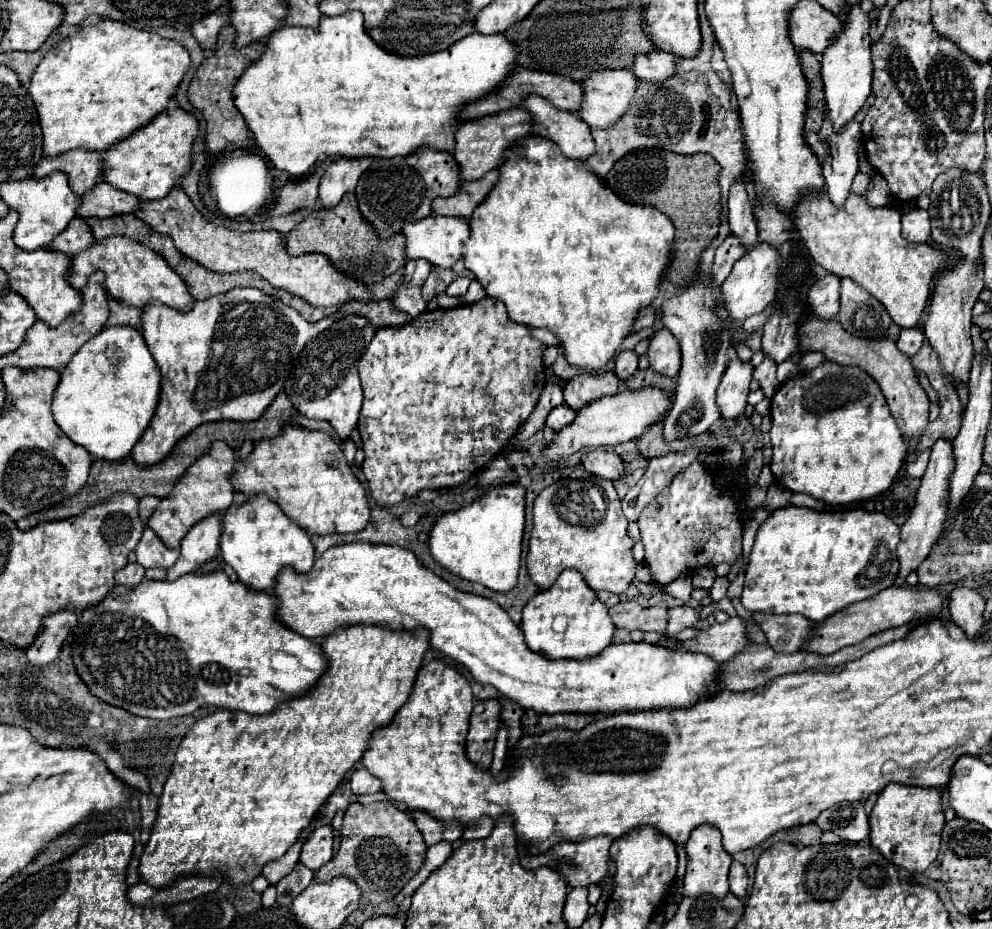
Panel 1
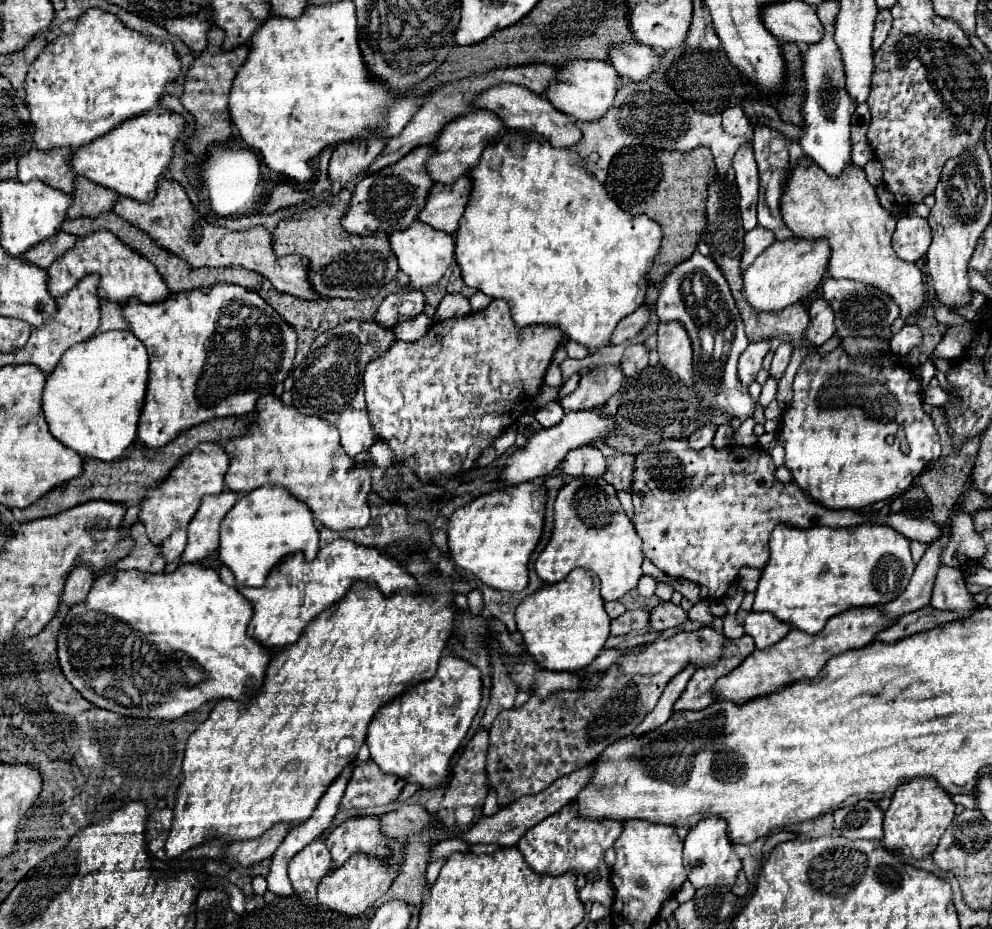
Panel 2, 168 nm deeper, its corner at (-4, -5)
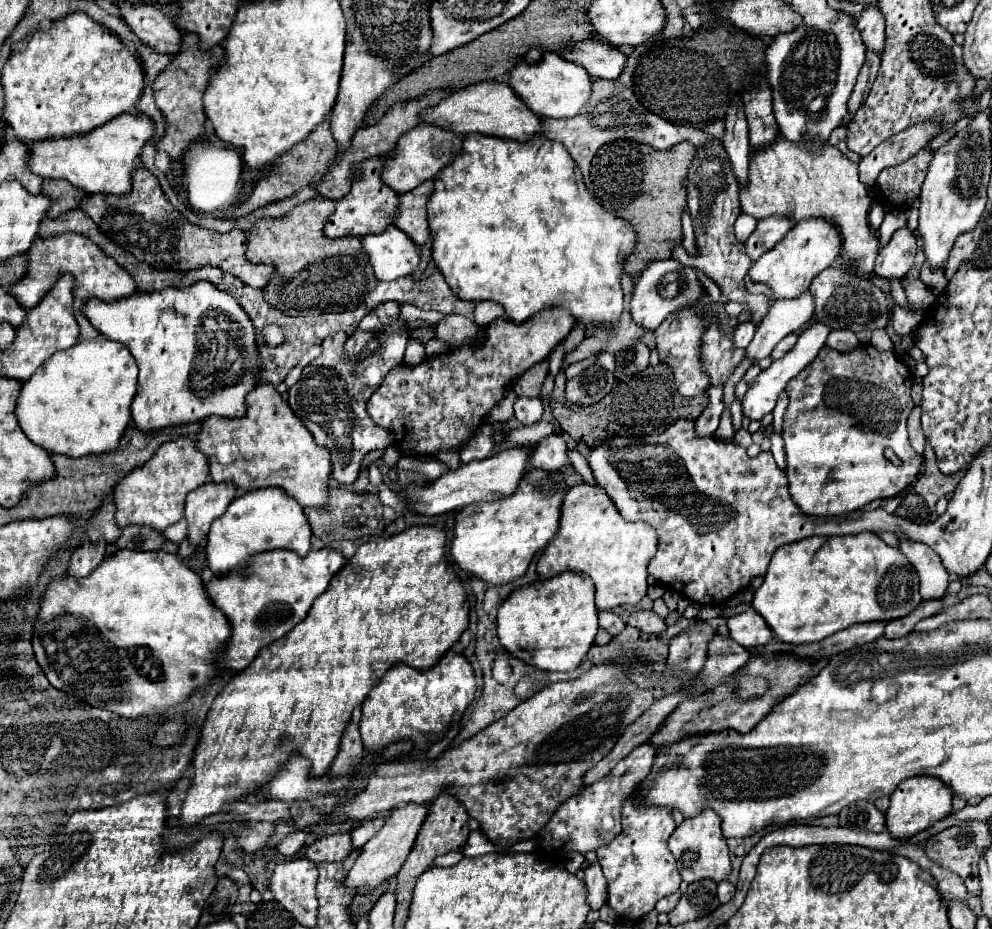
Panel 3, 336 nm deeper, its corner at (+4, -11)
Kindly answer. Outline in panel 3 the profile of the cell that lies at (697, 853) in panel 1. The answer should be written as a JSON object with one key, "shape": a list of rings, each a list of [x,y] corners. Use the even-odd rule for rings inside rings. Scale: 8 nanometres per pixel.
{"shape":[[[703,811],[703,815],[697,815],[695,819],[685,819],[671,835],[669,849],[677,861],[677,869],[687,883],[695,883],[701,879],[713,879],[715,883],[727,879],[731,873],[731,859],[727,841],[721,835],[721,819],[715,815],[715,811]]]}

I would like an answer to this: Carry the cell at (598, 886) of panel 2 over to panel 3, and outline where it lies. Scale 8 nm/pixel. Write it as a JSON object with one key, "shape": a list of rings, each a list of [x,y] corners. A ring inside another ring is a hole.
{"shape":[[[591,863],[585,869],[585,885],[587,885],[587,903],[593,911],[601,909],[607,901],[607,883],[599,863]]]}

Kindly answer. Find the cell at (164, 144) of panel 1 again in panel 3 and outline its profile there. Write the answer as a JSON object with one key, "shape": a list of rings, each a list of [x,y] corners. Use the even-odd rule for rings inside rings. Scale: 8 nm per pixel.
{"shape":[[[143,113],[117,115],[107,127],[99,127],[83,139],[59,139],[59,143],[31,143],[31,171],[47,179],[67,179],[87,193],[109,193],[125,197],[131,193],[131,175],[141,163],[147,141],[155,135],[155,123]]]}

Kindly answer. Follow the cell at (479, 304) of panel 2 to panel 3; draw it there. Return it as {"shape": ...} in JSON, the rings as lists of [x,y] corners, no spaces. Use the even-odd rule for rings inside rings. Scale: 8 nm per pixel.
{"shape":[[[479,301],[479,303],[475,303],[473,317],[475,317],[475,323],[477,323],[479,327],[485,327],[487,323],[491,323],[491,321],[495,321],[497,317],[503,317],[503,315],[505,315],[503,307],[499,307],[499,305],[493,303],[493,301]]]}

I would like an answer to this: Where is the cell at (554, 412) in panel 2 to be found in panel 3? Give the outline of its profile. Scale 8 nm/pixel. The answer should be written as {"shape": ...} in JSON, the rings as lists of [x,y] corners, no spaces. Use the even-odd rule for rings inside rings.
{"shape":[[[517,397],[515,401],[515,417],[521,425],[535,425],[543,417],[543,403],[539,397],[527,399],[527,397]]]}

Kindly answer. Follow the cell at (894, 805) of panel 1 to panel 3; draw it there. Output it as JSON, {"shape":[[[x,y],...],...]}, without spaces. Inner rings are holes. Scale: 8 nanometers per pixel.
{"shape":[[[919,775],[919,777],[905,779],[903,783],[899,783],[899,787],[891,795],[891,805],[885,813],[887,831],[891,833],[893,839],[899,839],[899,841],[919,835],[921,831],[943,821],[951,813],[951,797],[953,797],[951,791],[943,783],[939,783],[939,779],[935,777]]]}

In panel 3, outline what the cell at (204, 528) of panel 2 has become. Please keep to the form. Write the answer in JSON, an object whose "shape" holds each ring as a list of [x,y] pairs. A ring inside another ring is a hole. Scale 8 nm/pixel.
{"shape":[[[207,481],[203,487],[197,487],[195,491],[191,491],[191,495],[187,495],[185,519],[187,519],[187,541],[191,547],[197,547],[207,539],[211,521],[227,511],[235,495],[237,491],[235,487],[231,487],[231,483],[213,483],[213,481]]]}

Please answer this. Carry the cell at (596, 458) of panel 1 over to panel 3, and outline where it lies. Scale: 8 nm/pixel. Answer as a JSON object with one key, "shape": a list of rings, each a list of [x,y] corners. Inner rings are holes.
{"shape":[[[555,433],[535,445],[531,465],[543,471],[569,471],[569,447],[565,439]]]}

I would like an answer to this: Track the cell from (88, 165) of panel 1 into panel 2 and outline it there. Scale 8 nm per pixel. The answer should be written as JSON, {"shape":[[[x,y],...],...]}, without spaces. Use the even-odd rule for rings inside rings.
{"shape":[[[31,149],[27,157],[19,157],[17,179],[23,183],[31,179],[41,179],[43,183],[71,195],[75,173],[67,163],[69,153],[71,149],[49,149],[47,153],[39,149]]]}

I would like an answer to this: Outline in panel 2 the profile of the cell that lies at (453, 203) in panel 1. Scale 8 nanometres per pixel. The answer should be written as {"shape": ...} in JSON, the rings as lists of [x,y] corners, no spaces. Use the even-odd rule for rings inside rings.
{"shape":[[[467,175],[459,177],[451,185],[435,183],[427,195],[427,205],[419,213],[419,221],[431,225],[443,233],[455,233],[459,219],[465,213],[465,205],[471,193],[471,179]]]}

